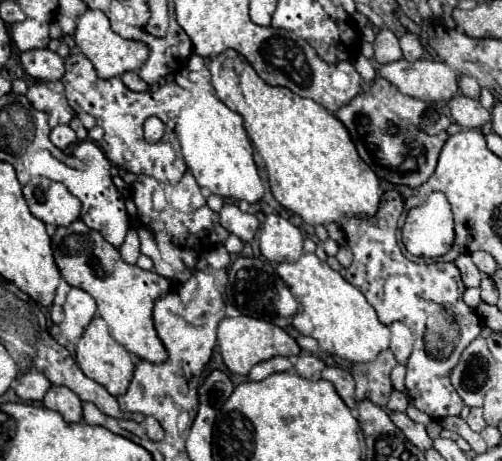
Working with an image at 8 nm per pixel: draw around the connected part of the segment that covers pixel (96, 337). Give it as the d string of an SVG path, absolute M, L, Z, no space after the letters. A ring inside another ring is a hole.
M94 317L92 323L84 329L84 335L80 337L80 341L76 345L76 361L82 369L82 373L86 373L86 377L90 377L92 381L98 381L114 397L126 393L126 389L130 387L134 363L132 363L128 351L118 341L114 341L114 337L110 335L110 329L102 317Z

